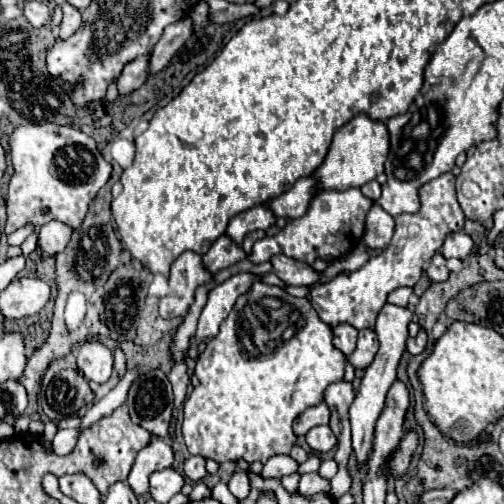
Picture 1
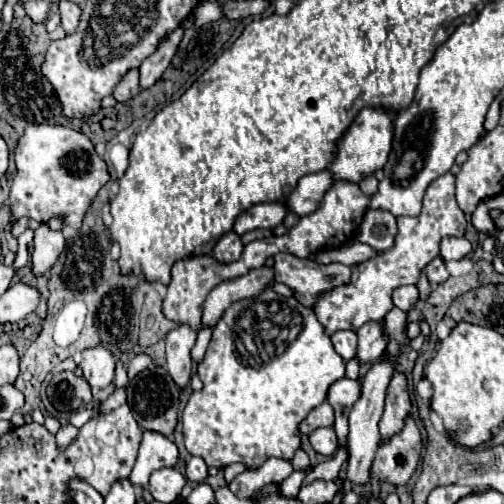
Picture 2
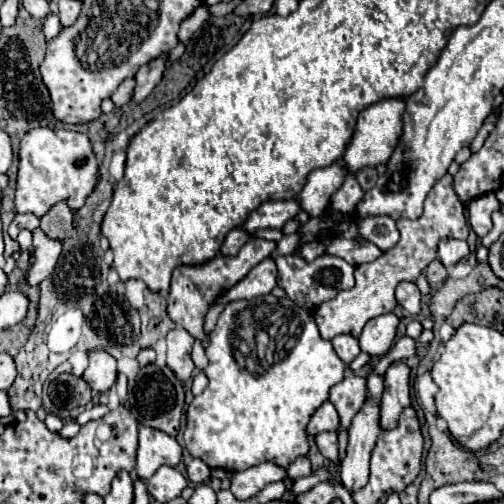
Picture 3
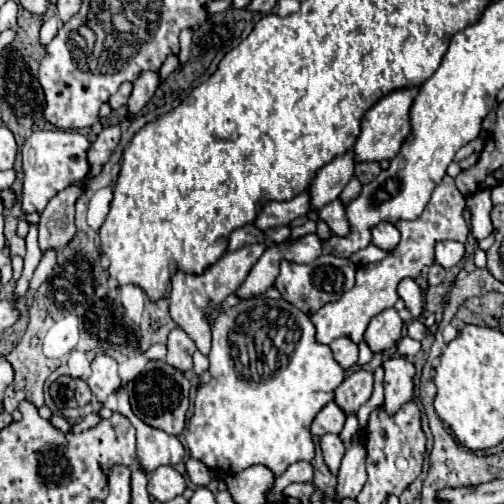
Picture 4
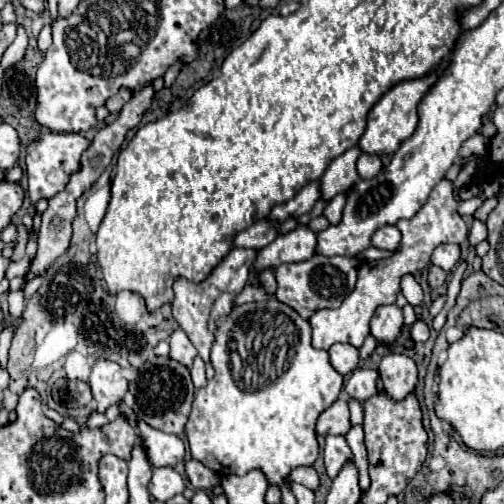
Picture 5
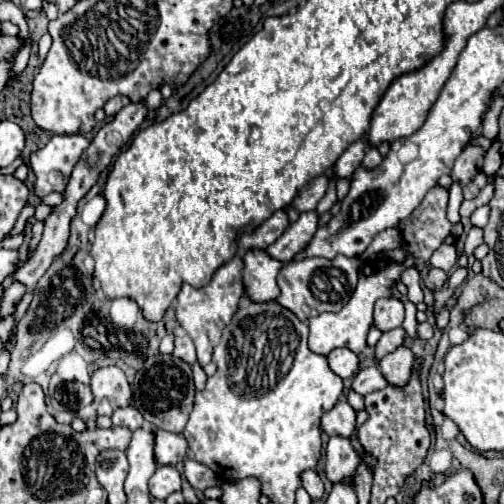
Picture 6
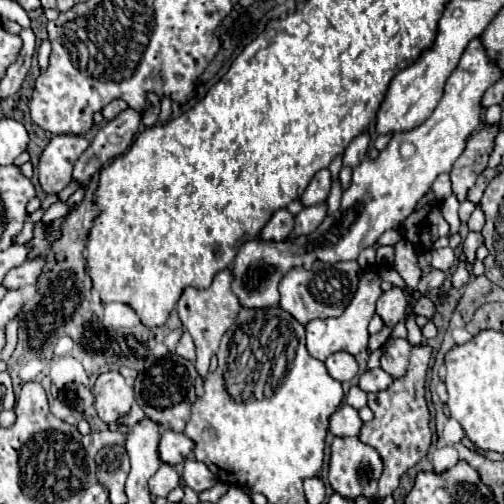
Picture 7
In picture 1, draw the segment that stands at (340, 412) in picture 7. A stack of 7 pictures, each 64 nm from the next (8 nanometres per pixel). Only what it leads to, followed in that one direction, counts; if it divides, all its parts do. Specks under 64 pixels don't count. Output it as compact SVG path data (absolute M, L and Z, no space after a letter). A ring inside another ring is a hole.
M322 402L318 406L308 408L304 414L300 414L296 418L294 432L296 432L296 436L306 436L310 428L320 426L320 424L328 424L328 422L330 422L330 412L328 412L328 406Z

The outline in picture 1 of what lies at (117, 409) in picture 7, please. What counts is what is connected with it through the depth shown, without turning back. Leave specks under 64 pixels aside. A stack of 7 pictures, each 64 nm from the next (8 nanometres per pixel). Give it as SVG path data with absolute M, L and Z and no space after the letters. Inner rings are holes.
M98 340L86 342L78 352L78 370L86 376L86 380L104 384L108 382L114 368L112 352Z

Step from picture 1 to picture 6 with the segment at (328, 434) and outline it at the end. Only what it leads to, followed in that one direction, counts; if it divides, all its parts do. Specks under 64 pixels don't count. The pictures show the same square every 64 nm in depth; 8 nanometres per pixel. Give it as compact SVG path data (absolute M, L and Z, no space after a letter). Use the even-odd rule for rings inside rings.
M332 436L328 440L326 476L332 484L340 484L340 480L354 482L360 462L366 462L370 472L372 472L372 468L376 468L376 460L372 460L372 456L368 456L368 452L356 452L350 438Z

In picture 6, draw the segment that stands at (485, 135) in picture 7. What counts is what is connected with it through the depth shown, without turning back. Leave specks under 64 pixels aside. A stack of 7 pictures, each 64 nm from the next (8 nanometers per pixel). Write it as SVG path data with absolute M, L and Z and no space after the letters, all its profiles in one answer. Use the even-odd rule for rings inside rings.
M470 144L464 148L464 152L456 158L454 162L454 168L452 168L452 180L458 182L462 188L468 186L474 176L482 170L482 164L484 164L484 150L478 146L478 144Z

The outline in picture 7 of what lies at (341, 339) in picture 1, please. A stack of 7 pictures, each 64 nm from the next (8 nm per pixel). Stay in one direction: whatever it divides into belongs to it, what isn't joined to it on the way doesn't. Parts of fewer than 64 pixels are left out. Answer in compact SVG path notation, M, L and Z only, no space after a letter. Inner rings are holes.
M348 352L332 354L324 364L326 364L328 374L338 382L348 382L358 374L358 364L356 364L354 356Z

